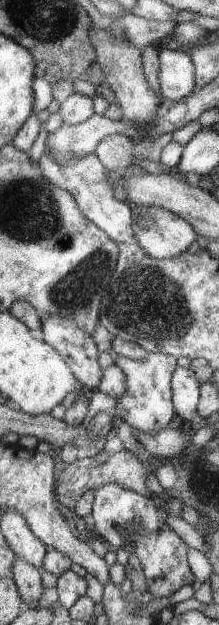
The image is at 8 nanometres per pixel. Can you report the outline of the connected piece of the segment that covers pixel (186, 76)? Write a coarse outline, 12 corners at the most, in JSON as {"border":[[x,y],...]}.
{"border":[[160,49],[160,94],[164,101],[197,89],[189,51]]}

